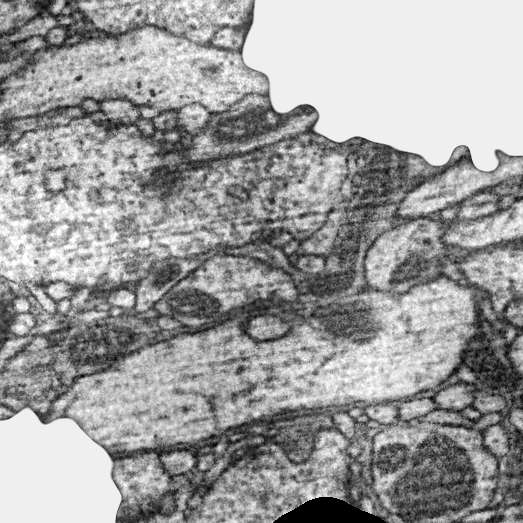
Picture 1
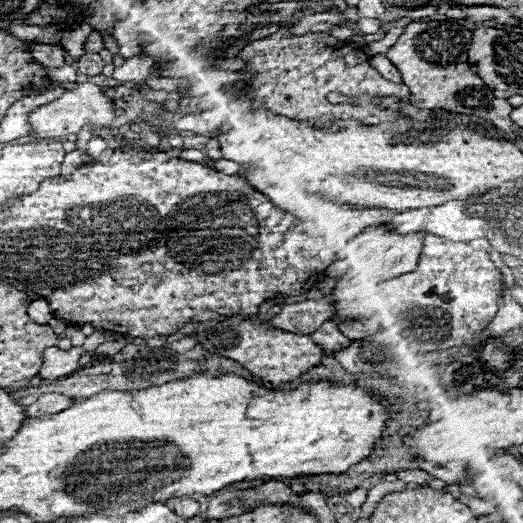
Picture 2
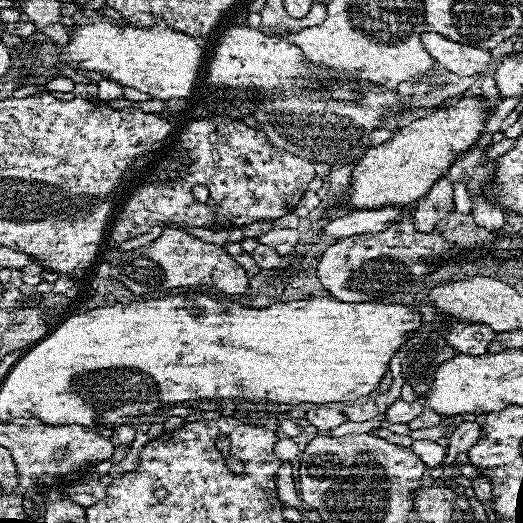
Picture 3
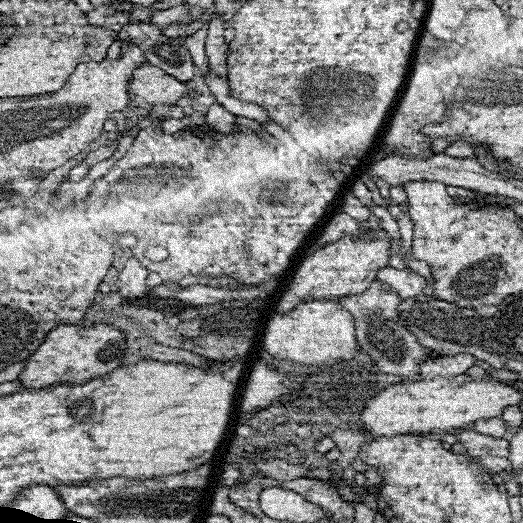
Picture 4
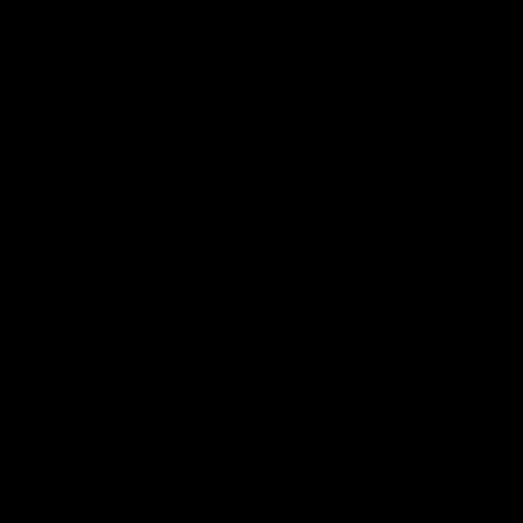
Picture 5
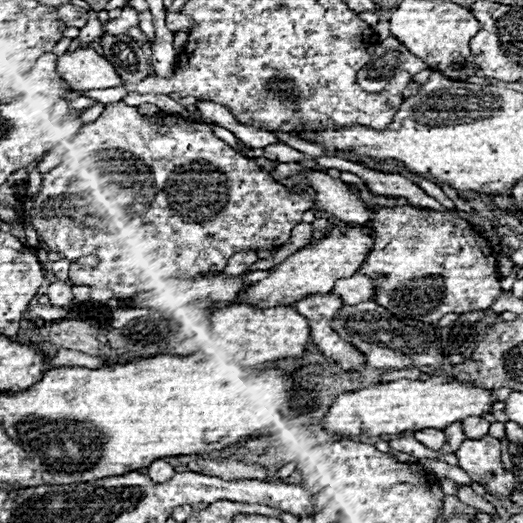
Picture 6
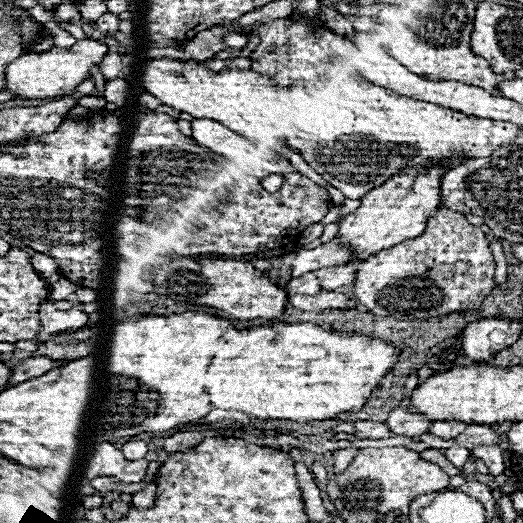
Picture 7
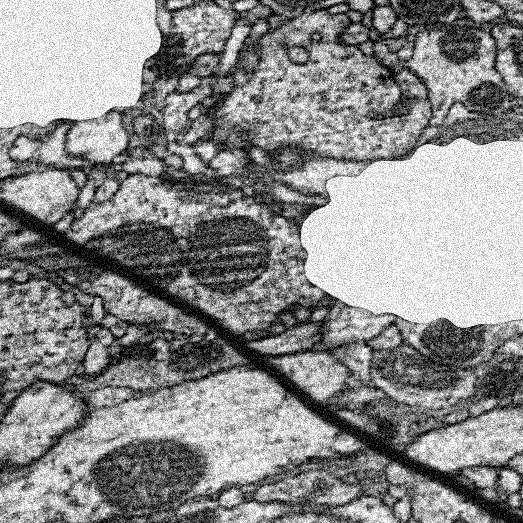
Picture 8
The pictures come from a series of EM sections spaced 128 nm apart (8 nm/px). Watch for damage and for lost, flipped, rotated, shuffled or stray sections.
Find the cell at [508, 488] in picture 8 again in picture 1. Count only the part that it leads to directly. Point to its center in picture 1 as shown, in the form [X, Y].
[496, 439]

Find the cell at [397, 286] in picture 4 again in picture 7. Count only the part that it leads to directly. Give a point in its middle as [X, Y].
[332, 279]

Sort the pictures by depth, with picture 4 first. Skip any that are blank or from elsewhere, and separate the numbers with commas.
4, 6, 8, 2, 7, 3, 1

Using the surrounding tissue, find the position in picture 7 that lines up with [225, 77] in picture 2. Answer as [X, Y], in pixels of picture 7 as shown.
[210, 50]

